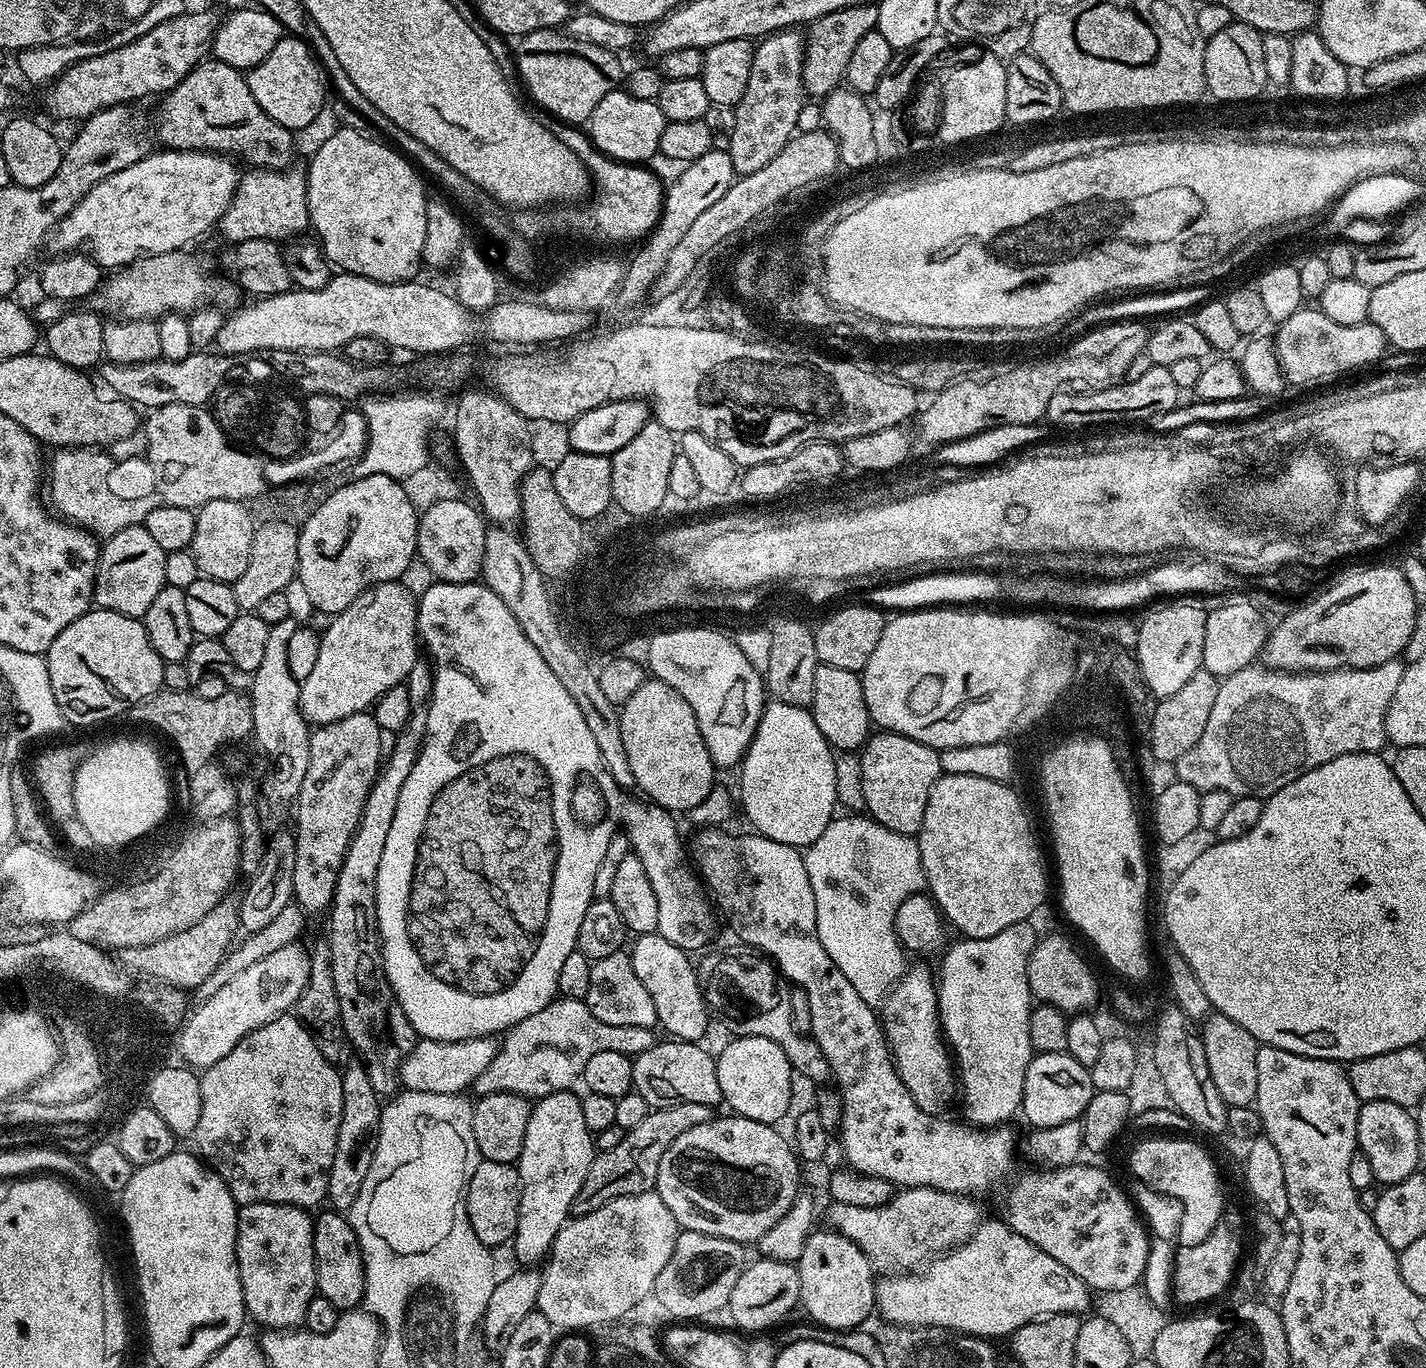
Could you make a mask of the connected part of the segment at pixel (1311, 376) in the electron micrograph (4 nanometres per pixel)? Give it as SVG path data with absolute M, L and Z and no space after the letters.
M1301 306L1294 314L1290 314L1290 318L1279 321L1277 328L1280 329L1274 335L1274 347L1280 371L1289 385L1297 384L1300 388L1320 390L1335 385L1339 376L1356 372L1382 359L1386 349L1384 335L1378 326L1371 322L1342 326L1342 322L1330 322L1330 318L1326 318L1326 314L1322 314L1316 306Z

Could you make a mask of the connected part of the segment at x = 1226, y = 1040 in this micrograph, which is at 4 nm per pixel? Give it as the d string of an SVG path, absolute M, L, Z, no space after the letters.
M1219 1014L1209 1015L1202 1024L1202 1039L1206 1050L1206 1066L1218 1094L1229 1108L1251 1108L1258 1094L1258 1041L1238 1022Z

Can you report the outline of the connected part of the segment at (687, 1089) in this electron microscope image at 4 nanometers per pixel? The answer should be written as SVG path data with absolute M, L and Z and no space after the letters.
M675 1038L661 1039L650 1050L632 1062L632 1087L642 1094L652 1108L678 1106L678 1102L702 1102L702 1106L716 1106L723 1101L722 1086L718 1086L716 1056L700 1048L699 1043Z

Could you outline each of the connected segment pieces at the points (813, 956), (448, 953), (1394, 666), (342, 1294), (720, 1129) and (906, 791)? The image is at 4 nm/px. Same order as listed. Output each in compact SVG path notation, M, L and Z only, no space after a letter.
M704 826L700 830L692 844L690 840L690 856L722 920L724 915L733 934L744 943L741 945L767 956L781 977L789 985L803 990L810 1002L813 1027L810 1036L818 1042L822 1054L826 1054L826 1062L832 1071L831 1079L840 1093L842 1114L838 1137L840 1148L848 1159L845 1160L847 1167L861 1172L863 1176L886 1178L901 1189L934 1188L973 1198L997 1192L1000 1208L1004 1211L1004 1223L1022 1234L1026 1242L1034 1242L1038 1250L1062 1262L1070 1274L1078 1274L1078 1278L1082 1278L1093 1293L1122 1291L1139 1285L1148 1261L1150 1232L1129 1193L1123 1192L1102 1169L1077 1162L1064 1168L1036 1170L1040 1172L1024 1172L1016 1176L1016 1136L1011 1127L981 1130L964 1122L951 1124L944 1116L926 1114L926 1110L914 1102L896 1070L877 1009L862 1002L858 990L854 990L846 974L834 966L834 958L826 954L826 946L822 946L818 938L818 910L804 852L759 834L731 836L724 832L728 830L723 827Z
M436 586L428 588L418 596L418 636L421 641L428 643L427 655L432 661L436 674L436 685L432 691L432 701L428 707L428 730L424 734L424 745L420 748L420 757L414 762L414 770L410 778L406 778L406 786L402 786L402 794L398 794L398 810L394 814L394 822L390 825L390 838L386 838L386 847L382 849L382 862L378 862L378 882L376 883L376 923L380 930L380 954L382 957L382 971L388 979L388 985L396 996L396 1002L402 1006L406 1018L412 1021L412 1029L417 1037L435 1038L442 1042L458 1042L462 1038L473 1036L495 1037L501 1030L513 1028L517 1020L530 1018L532 1012L547 1004L549 999L557 995L556 972L562 970L564 956L574 950L574 942L578 938L580 916L586 914L590 903L590 894L594 890L594 880L568 880L568 800L572 800L572 760L576 760L576 752L593 752L594 737L587 732L586 721L580 716L578 703L571 700L570 694L564 692L555 678L549 675L546 662L541 660L538 651L533 651L530 640L517 627L514 615L508 612L506 606L500 603L492 591L483 586Z
M1395 659L1390 662L1382 662L1373 668L1335 668L1329 672L1283 672L1257 662L1248 668L1238 670L1238 674L1221 679L1218 698L1214 701L1213 708L1210 709L1210 718L1206 722L1206 730L1202 730L1202 738L1198 738L1198 742L1194 742L1194 746L1190 746L1190 750L1186 750L1186 754L1182 754L1182 758L1178 758L1174 762L1175 779L1194 786L1202 794L1210 791L1226 791L1233 798L1242 796L1267 798L1278 790L1282 790L1282 786L1290 786L1290 782L1294 782L1294 778L1302 778L1302 774L1306 774L1342 754L1379 753L1380 747L1385 747L1388 738L1386 734L1388 707L1394 698L1394 690L1398 690L1398 682L1402 682L1402 674L1405 670L1405 665L1400 663L1399 659Z
M335 1210L321 1211L313 1219L314 1258L316 1259L316 1291L322 1298L334 1302L341 1310L356 1310L364 1299L364 1259L360 1243L347 1215Z
M717 1115L702 1126L694 1126L694 1130L686 1130L686 1134L678 1134L678 1138L670 1142L666 1154L662 1154L654 1190L662 1202L666 1202L666 1210L674 1214L676 1223L683 1231L730 1238L748 1246L762 1238L802 1192L802 1164L793 1145L785 1137L784 1141L773 1125L754 1122L754 1118L745 1116L727 1115Z
M880 730L869 735L859 758L867 815L898 834L915 837L926 814L930 790L942 775L939 751L922 742L914 742L914 738Z

